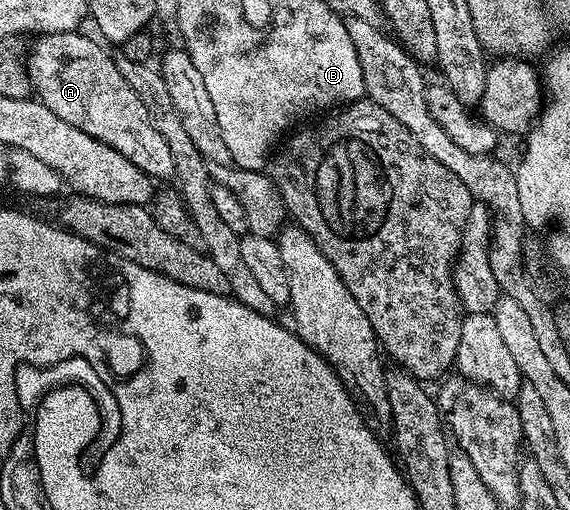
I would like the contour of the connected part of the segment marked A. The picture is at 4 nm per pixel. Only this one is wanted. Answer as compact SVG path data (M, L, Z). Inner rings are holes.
M81 31L55 32L36 38L37 45L26 56L30 88L59 119L119 151L119 155L135 163L135 167L150 179L168 182L165 180L174 176L171 147L167 147L163 135L155 131L155 123L151 123L139 95L135 95L135 91L127 87L123 75L119 75L116 60L112 56L109 58L109 49L100 40L92 41L83 34Z

